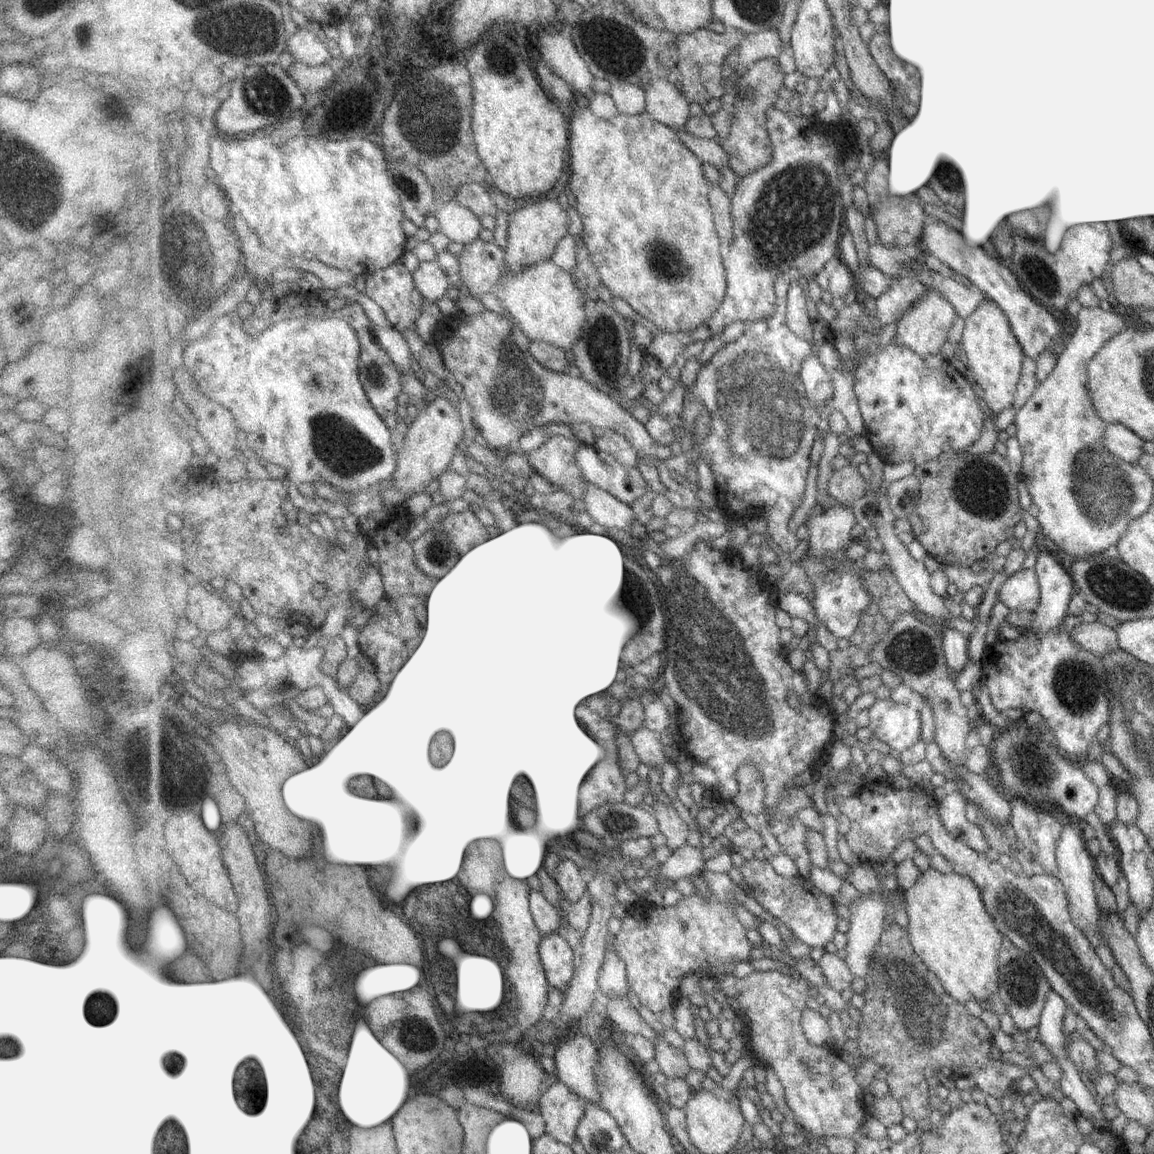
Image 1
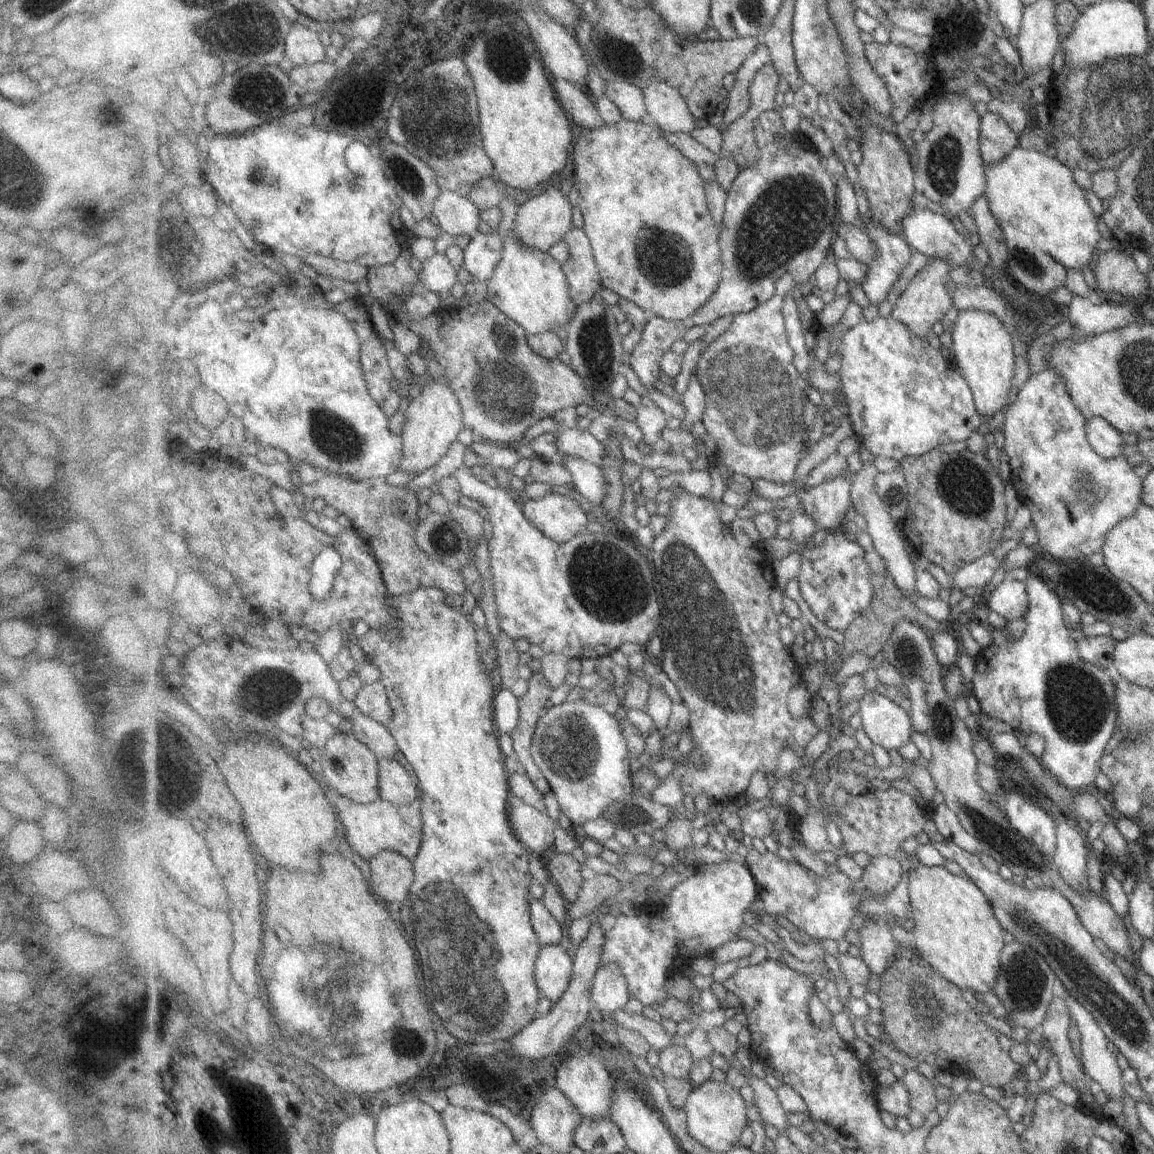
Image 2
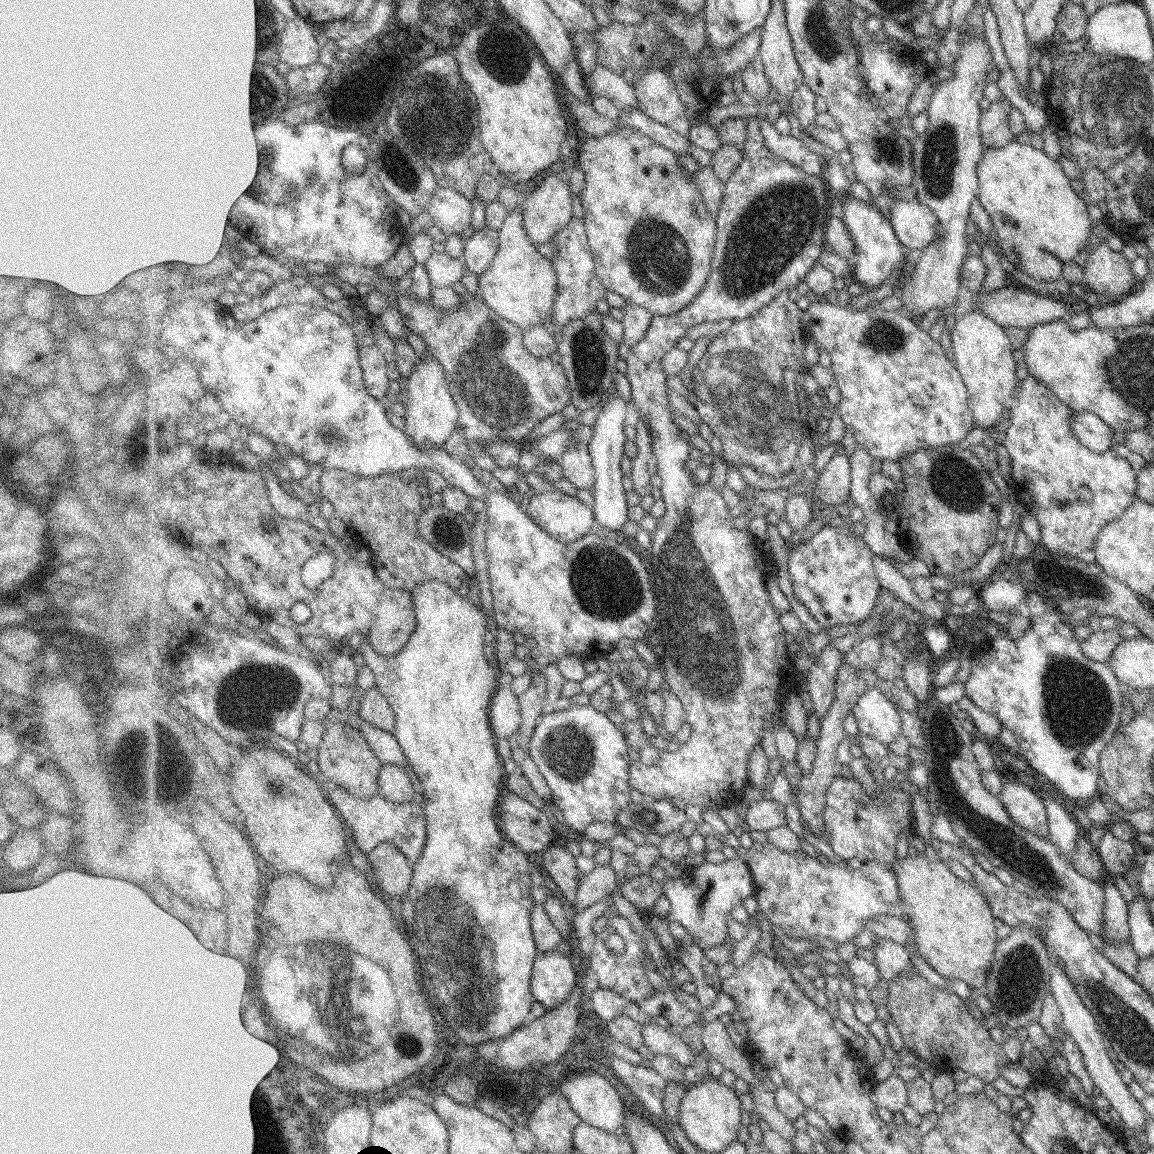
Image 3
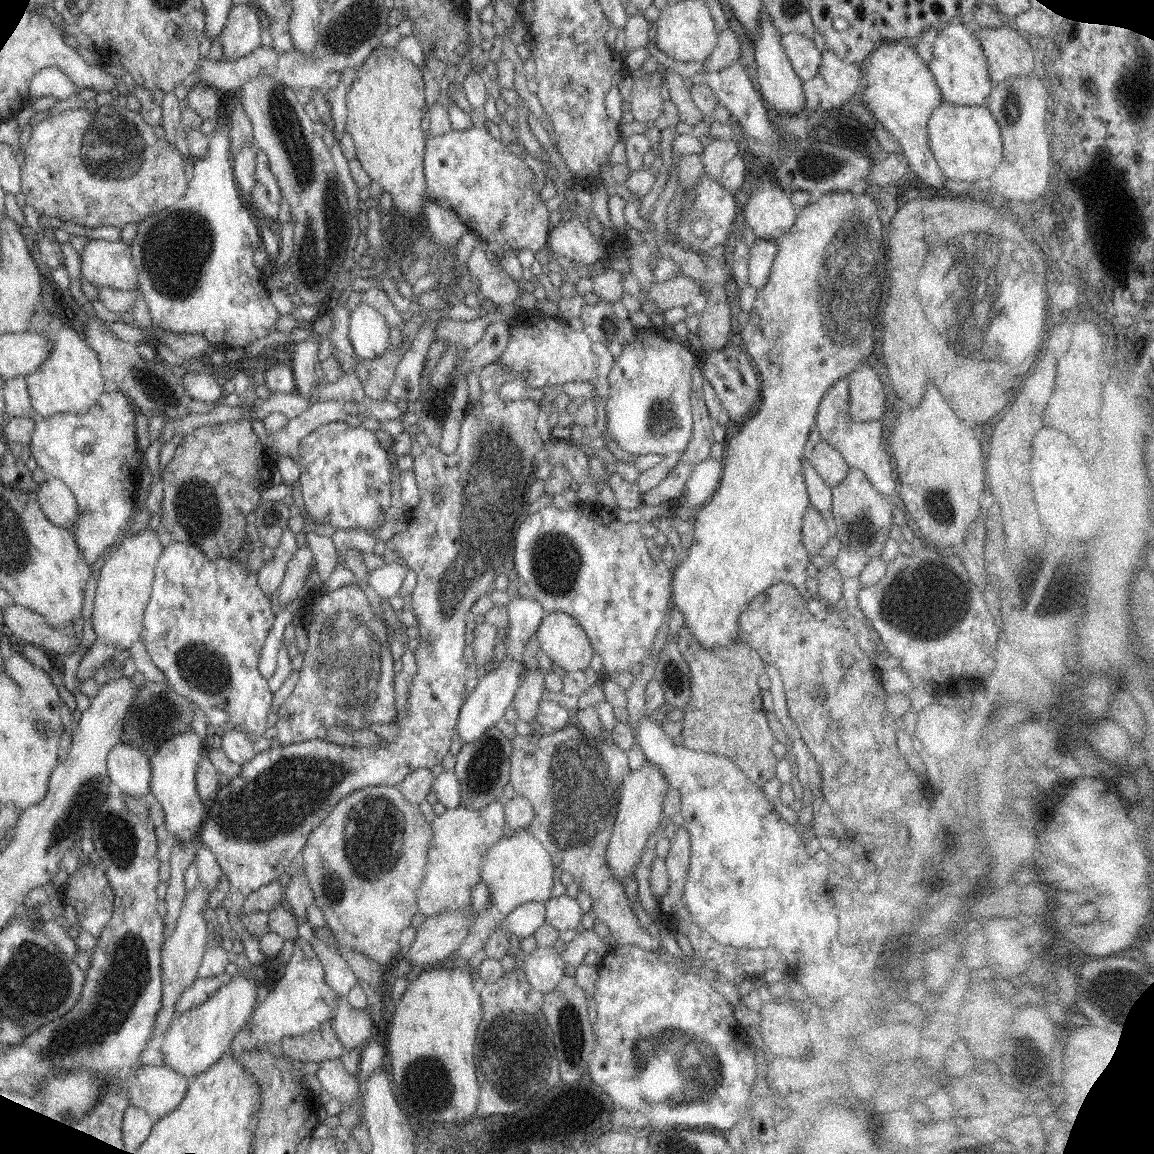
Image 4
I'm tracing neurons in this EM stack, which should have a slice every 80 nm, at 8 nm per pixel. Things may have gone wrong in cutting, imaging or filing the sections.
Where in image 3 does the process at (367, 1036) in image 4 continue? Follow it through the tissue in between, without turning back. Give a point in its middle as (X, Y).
(602, 82)

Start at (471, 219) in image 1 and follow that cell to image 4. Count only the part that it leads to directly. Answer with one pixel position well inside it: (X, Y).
(544, 967)

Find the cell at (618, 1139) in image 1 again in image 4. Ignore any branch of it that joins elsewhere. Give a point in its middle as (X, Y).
(802, 52)

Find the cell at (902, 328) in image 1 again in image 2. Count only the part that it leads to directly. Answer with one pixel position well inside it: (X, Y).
(927, 299)

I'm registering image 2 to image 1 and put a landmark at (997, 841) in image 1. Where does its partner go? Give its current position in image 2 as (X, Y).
(1001, 849)

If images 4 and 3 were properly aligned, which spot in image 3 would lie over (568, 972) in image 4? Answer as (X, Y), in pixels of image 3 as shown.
(420, 214)

